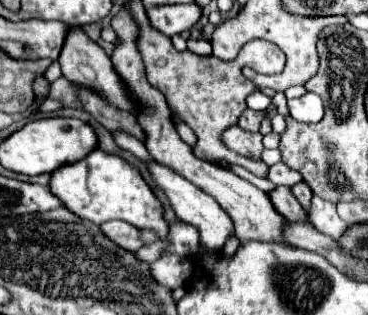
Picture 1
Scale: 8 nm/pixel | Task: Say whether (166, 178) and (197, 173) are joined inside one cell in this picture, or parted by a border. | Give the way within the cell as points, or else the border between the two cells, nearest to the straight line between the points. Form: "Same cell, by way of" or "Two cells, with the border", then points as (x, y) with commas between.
Two cells, with the border (156, 162), (174, 169), (187, 181), (194, 183), (201, 191), (215, 199), (225, 210), (225, 213), (231, 217), (235, 226), (236, 236)

